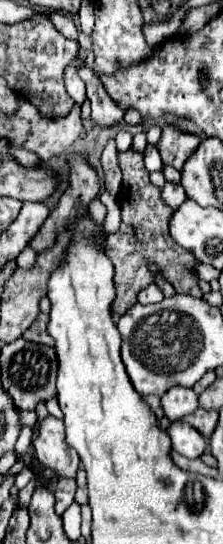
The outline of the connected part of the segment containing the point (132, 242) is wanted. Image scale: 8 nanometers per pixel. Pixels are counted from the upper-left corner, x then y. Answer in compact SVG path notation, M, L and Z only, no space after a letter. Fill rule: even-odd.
M130 148L118 154L118 162L124 174L118 192L118 204L122 210L122 226L118 230L118 250L114 250L114 234L106 238L106 256L114 264L114 286L116 286L116 298L112 302L114 318L120 318L130 306L134 306L136 294L154 282L154 274L150 272L148 262L154 262L160 268L160 274L176 288L176 292L202 296L198 286L198 276L194 272L198 260L194 258L194 254L190 254L170 238L168 220L172 208L162 200L160 188L156 188L150 182L148 170L144 166L144 154Z

